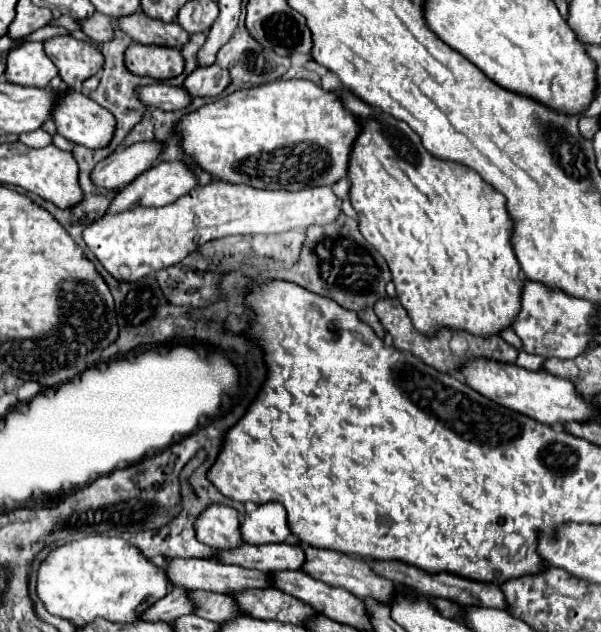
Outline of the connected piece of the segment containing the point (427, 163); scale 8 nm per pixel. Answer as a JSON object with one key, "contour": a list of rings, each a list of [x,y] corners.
{"contour":[[[378,111],[376,119],[362,121],[362,133],[358,135],[352,155],[350,155],[348,177],[352,181],[350,201],[352,201],[352,207],[358,211],[360,233],[386,259],[386,263],[392,271],[392,281],[396,285],[398,301],[406,307],[416,331],[420,331],[426,337],[434,337],[436,331],[440,331],[440,329],[456,329],[456,331],[466,331],[470,335],[478,335],[478,337],[492,337],[492,335],[500,335],[500,331],[512,327],[512,323],[520,311],[522,279],[520,279],[518,259],[516,259],[516,255],[512,255],[510,239],[514,233],[514,221],[506,211],[504,195],[498,195],[498,191],[492,191],[492,187],[488,187],[488,183],[484,183],[472,169],[468,169],[460,163],[432,159],[432,155],[428,155],[428,151],[424,151],[420,137],[406,123],[400,123],[398,119],[392,119],[392,115],[384,115],[382,111]]]}

